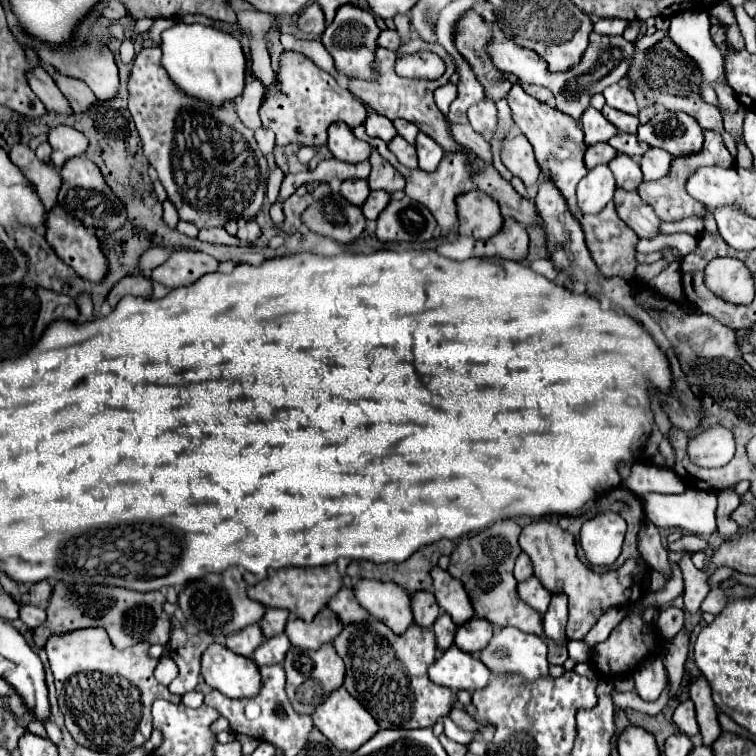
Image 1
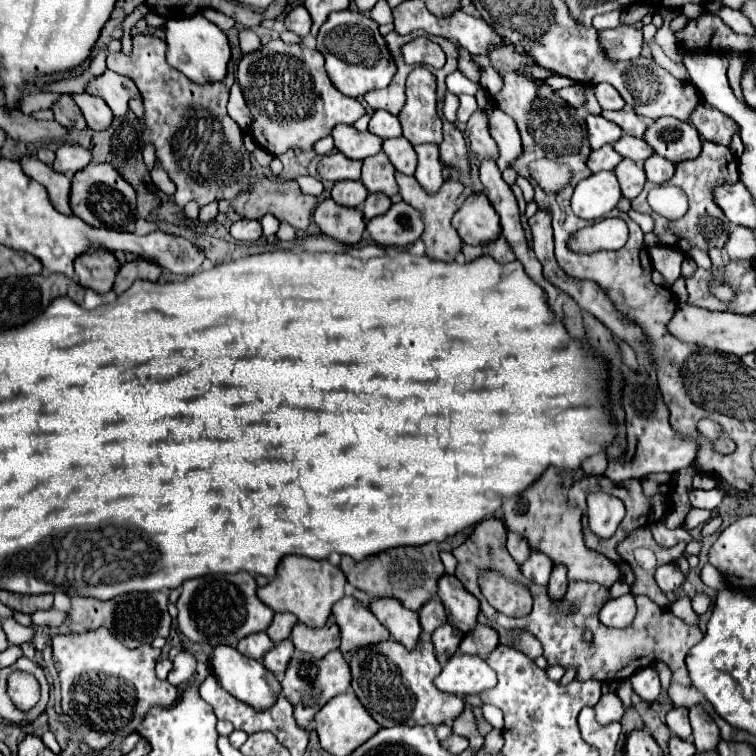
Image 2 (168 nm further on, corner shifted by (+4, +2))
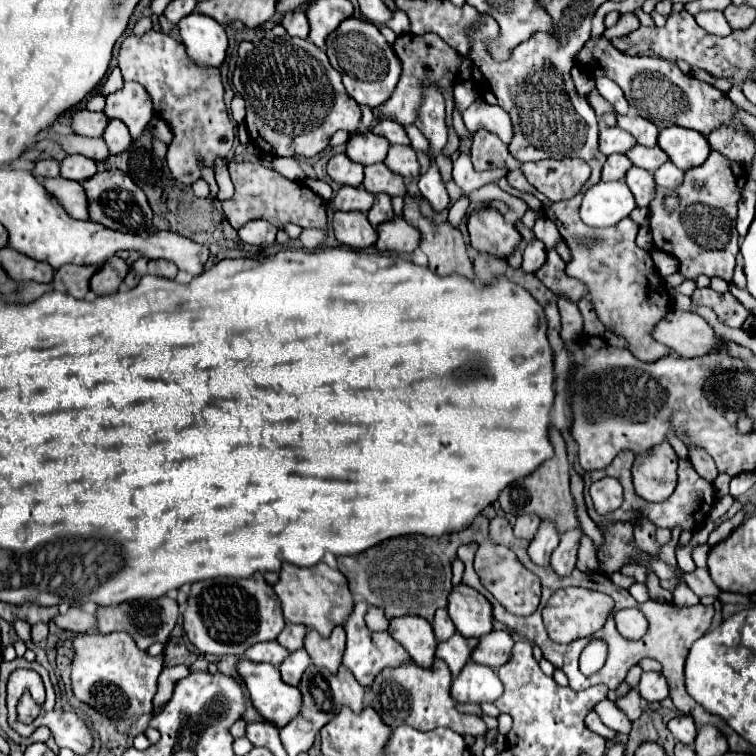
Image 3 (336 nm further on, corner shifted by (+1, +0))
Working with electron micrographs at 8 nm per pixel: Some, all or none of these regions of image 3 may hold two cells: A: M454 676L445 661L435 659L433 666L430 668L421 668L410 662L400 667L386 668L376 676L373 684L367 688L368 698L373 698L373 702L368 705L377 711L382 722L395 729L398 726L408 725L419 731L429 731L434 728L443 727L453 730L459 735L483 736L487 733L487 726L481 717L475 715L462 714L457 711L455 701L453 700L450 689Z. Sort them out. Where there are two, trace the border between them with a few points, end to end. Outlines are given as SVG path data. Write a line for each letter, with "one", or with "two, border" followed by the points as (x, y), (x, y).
A: one

